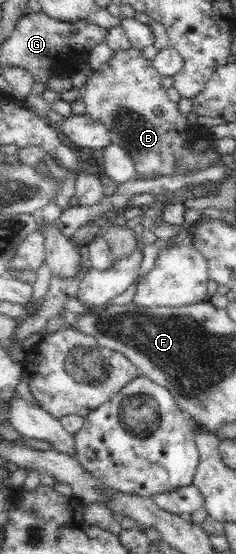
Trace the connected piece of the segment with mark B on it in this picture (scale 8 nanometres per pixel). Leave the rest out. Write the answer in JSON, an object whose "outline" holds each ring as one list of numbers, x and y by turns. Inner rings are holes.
{"outline":[[127,48,115,50,98,69,93,69,92,78,84,85,84,98,88,116,100,121,109,132,111,142,122,145,136,163,136,174,158,174,173,175,175,166,185,166,192,169,202,169,210,166,219,159,219,154,214,153,212,147,208,148,205,155,191,155,188,152,189,143,195,139,206,139,206,142,213,142,212,136,209,136,208,129,198,125,189,129,186,125,185,115,178,112,177,104,170,101,167,93,160,85,161,74,154,68,153,60,145,58,142,51,137,48],[156,109,161,109,161,115,156,114]]}

